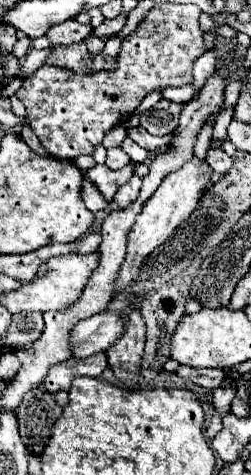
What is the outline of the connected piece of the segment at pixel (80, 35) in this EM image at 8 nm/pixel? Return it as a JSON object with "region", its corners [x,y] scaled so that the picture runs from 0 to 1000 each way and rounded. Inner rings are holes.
{"region":[[[279,40],[279,44],[215,53],[183,69],[183,78],[199,82],[207,95],[231,95],[231,91],[311,91],[311,86],[335,86],[367,65],[375,65],[367,53],[327,53],[303,40]]]}

